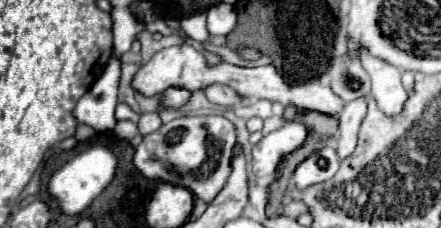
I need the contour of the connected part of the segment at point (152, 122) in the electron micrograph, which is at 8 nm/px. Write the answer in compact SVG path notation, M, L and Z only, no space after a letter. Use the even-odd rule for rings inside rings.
M143 113L141 115L141 121L139 121L139 133L141 135L155 133L161 125L163 125L163 121L161 121L159 113Z

